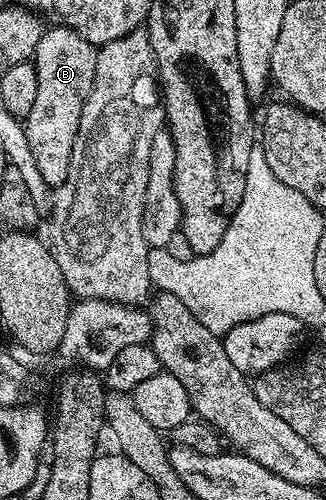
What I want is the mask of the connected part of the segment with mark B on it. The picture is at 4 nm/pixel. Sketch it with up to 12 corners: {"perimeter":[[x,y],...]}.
{"perimeter":[[45,27],[22,120],[52,190],[70,174],[97,45]]}

